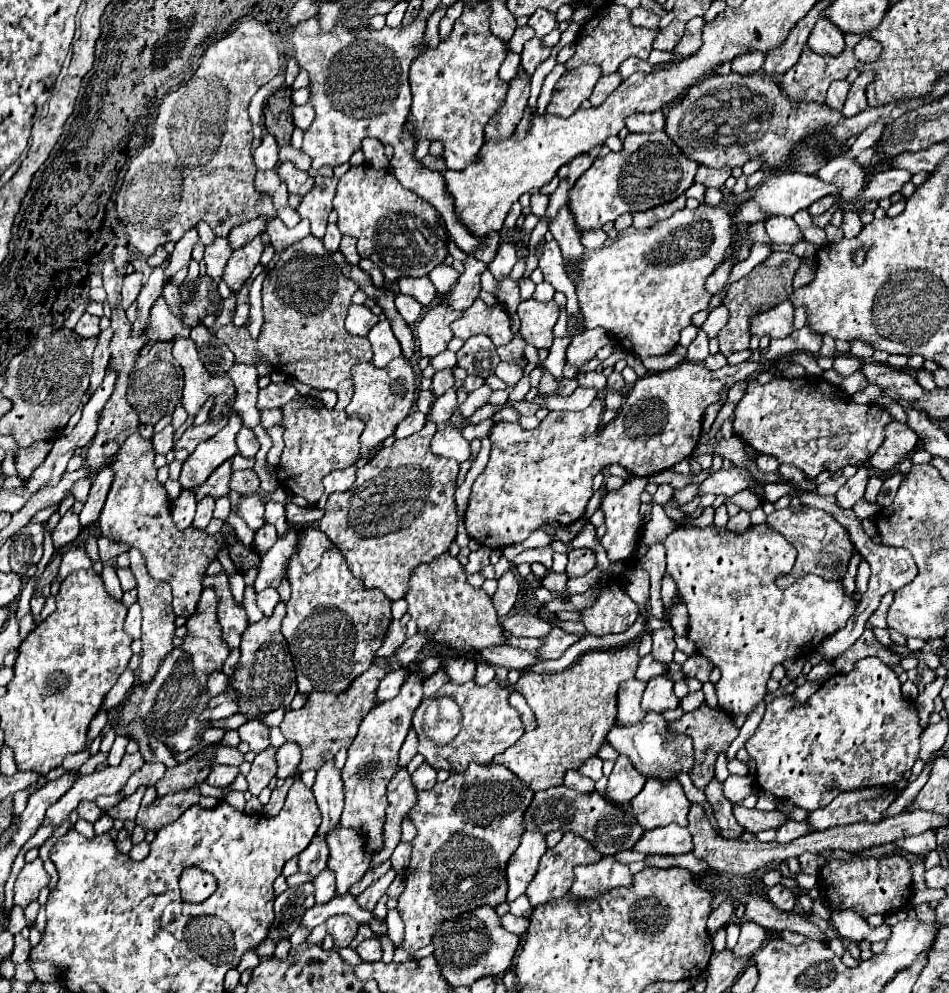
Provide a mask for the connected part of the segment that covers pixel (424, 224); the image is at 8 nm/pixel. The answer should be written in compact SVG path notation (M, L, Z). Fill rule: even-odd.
M360 164L352 166L338 184L338 194L334 198L334 210L338 212L338 228L344 236L354 236L358 240L358 254L362 258L372 260L384 274L388 282L396 282L398 278L418 278L430 274L438 264L448 256L448 232L446 226L440 224L438 212L430 202L422 200L412 190L404 188L398 178L390 170L374 170L372 166Z

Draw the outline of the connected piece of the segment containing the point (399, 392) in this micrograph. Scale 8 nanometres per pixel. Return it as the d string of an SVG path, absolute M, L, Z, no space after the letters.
M400 356L394 358L386 368L376 368L374 364L356 364L352 370L352 382L354 382L354 398L346 406L348 416L362 418L366 422L366 428L360 436L362 450L360 454L366 456L378 442L392 436L396 426L410 414L414 402L416 402L416 376L412 366Z

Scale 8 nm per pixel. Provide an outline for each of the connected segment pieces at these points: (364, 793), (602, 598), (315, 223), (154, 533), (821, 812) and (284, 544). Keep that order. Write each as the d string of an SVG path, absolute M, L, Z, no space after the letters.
M412 672L404 680L396 698L374 706L374 710L362 720L360 732L348 748L348 760L340 774L346 794L340 824L344 828L360 828L368 836L368 852L372 854L376 854L382 848L382 826L386 818L384 812L388 808L386 786L398 770L398 752L402 748L402 742L406 740L406 734L412 728L412 714L422 702L422 698L422 676L420 672Z
M606 584L590 608L584 608L582 620L592 636L618 634L628 630L638 618L638 606L622 590L620 584Z
M316 176L314 178L314 188L304 196L302 204L298 206L298 212L302 218L310 218L312 222L312 236L322 238L326 224L328 224L328 214L332 212L332 198L336 194L336 184L338 178L330 176Z
M132 434L120 446L116 456L118 458L112 464L116 478L108 492L104 510L100 514L102 536L138 548L146 556L148 572L154 578L164 580L172 586L174 614L190 618L202 594L202 578L206 566L212 560L216 560L216 552L222 546L222 538L216 536L216 544L210 546L210 536L206 536L204 530L194 528L188 528L184 532L176 530L170 514L170 500L166 489L156 480L156 466L154 466L156 454L150 440L144 440L140 434Z
M868 788L868 790L842 792L832 800L832 804L810 812L806 822L812 828L810 832L826 830L838 824L880 822L882 814L894 802L894 798L896 794L892 788Z
M288 528L288 532L282 538L278 538L276 544L262 556L260 572L254 584L256 592L262 592L270 586L280 586L280 582L286 578L290 554L294 554L294 550L298 550L298 530Z

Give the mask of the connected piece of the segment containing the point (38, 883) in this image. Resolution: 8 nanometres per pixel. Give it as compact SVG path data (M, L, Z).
M34 860L32 864L24 864L22 872L14 884L14 904L26 908L30 902L38 900L40 890L50 882L48 872L42 866L42 860Z

